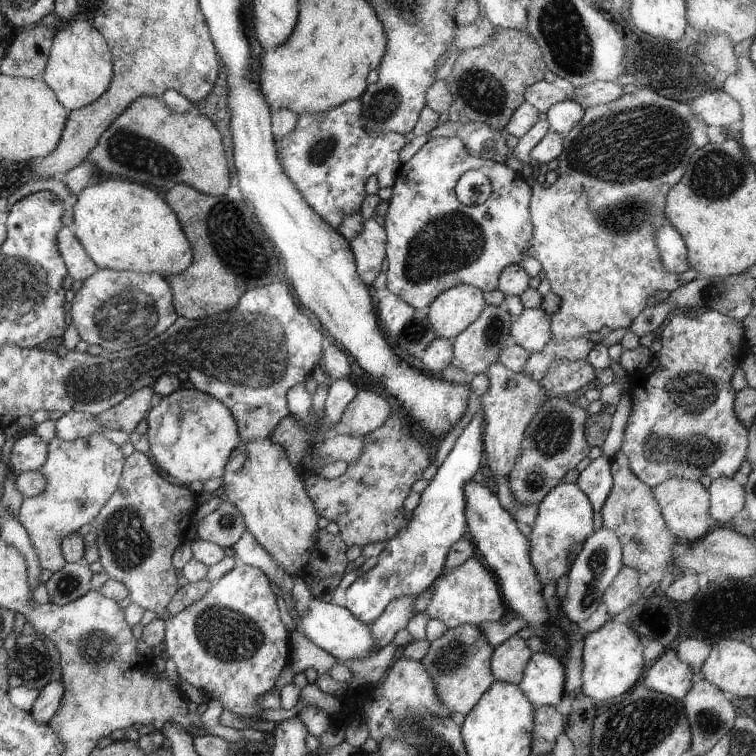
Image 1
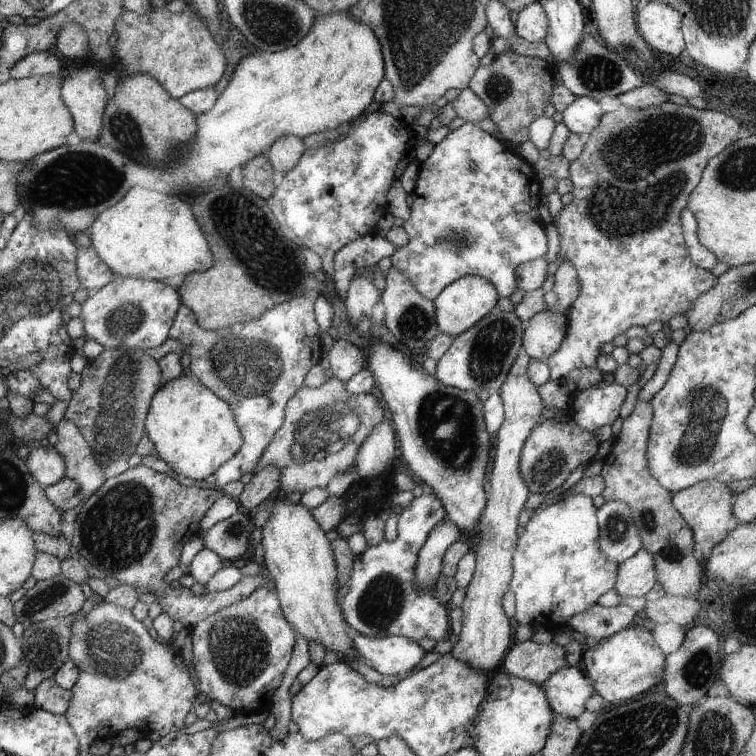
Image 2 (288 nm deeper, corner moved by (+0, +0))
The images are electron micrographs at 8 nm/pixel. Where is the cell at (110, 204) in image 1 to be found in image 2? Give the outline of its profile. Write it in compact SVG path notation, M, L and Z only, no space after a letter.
M141 188L129 190L121 202L101 212L87 236L93 240L95 252L105 266L109 266L113 276L119 274L127 278L181 286L189 274L205 272L215 262L189 204L175 196Z

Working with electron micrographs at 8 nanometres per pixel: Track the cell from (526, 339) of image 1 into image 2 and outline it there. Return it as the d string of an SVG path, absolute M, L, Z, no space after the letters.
M549 308L545 312L539 312L531 316L525 322L523 330L523 350L533 362L545 362L549 356L553 356L567 330L567 314L551 312Z

